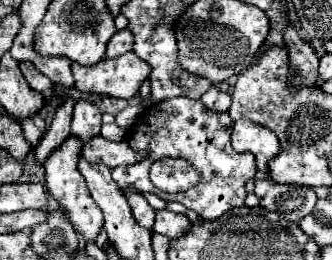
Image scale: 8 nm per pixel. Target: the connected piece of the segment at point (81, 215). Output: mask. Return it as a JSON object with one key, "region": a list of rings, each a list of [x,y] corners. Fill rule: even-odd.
{"region":[[[70,137],[68,141],[64,141],[62,147],[58,147],[50,155],[50,159],[44,163],[46,189],[48,189],[48,195],[58,203],[58,207],[66,213],[66,219],[70,221],[70,225],[74,225],[74,229],[86,241],[94,241],[98,237],[98,233],[102,231],[102,211],[94,205],[94,201],[92,201],[92,197],[90,197],[90,193],[86,189],[86,181],[76,169],[80,147],[82,147],[82,143],[76,137]]]}

